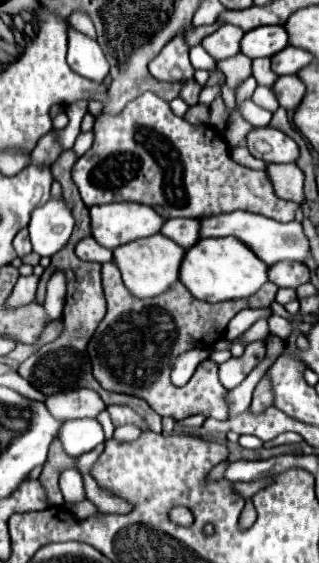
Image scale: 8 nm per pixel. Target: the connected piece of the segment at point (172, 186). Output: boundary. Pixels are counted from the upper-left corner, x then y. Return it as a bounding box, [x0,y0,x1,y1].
[74,92,298,222]

